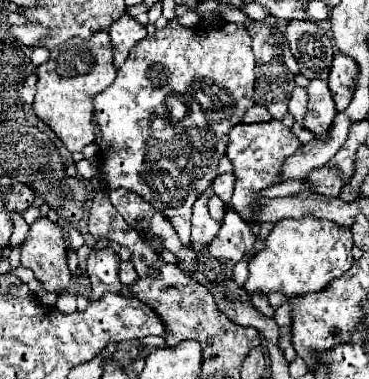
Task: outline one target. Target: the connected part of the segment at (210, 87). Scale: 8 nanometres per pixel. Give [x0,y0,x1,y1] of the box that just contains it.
[94,19,254,247]

